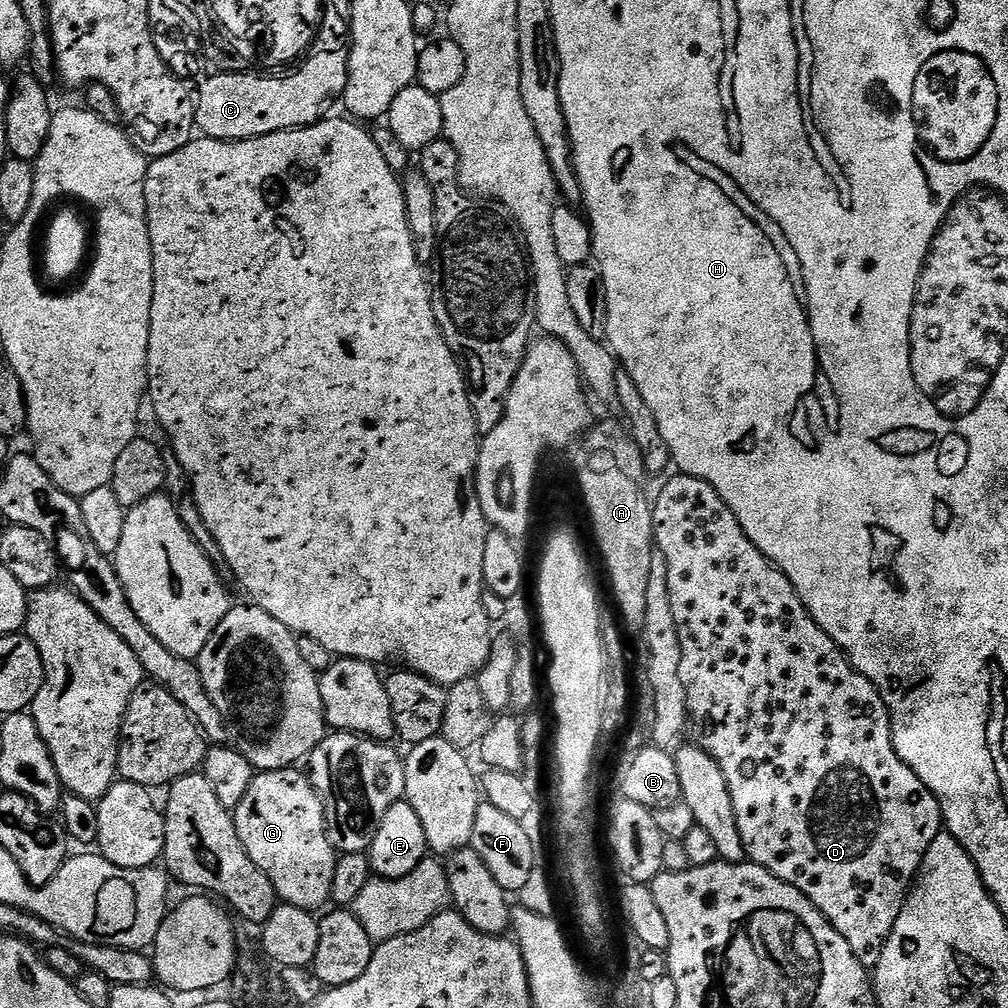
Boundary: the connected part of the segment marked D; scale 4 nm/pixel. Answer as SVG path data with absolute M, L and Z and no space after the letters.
M676 474L676 477L654 496L652 510L652 535L655 547L665 554L666 587L670 598L670 610L674 610L674 622L678 626L678 638L682 646L680 681L685 690L685 702L691 723L700 731L702 747L718 762L734 802L734 814L738 822L738 834L742 834L744 851L753 864L761 864L788 884L794 885L803 896L835 926L838 934L850 942L850 950L862 967L875 969L878 958L886 946L894 922L902 910L904 900L924 861L930 842L942 830L940 804L935 794L920 781L918 774L898 758L892 741L892 716L880 696L880 691L856 668L844 651L835 644L814 622L814 618L800 601L794 586L784 573L761 554L742 530L738 518L726 506L726 502L706 481L696 476Z

